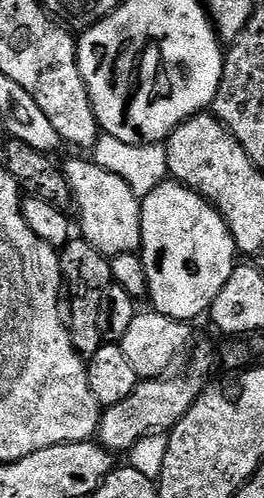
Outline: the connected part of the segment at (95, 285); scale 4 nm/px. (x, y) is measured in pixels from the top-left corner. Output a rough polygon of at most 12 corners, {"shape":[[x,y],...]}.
{"shape":[[88,240],[59,252],[71,340],[89,358],[105,343],[95,327],[111,260]]}

